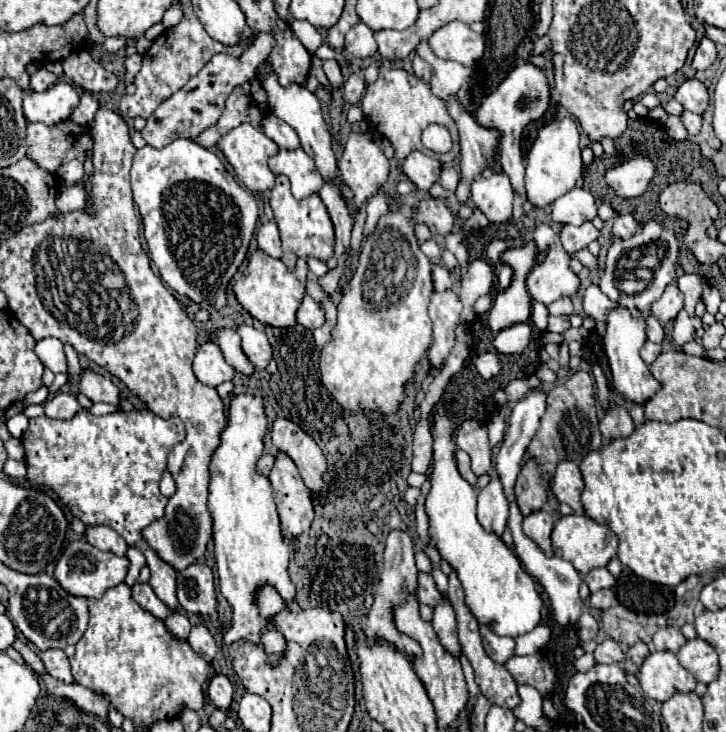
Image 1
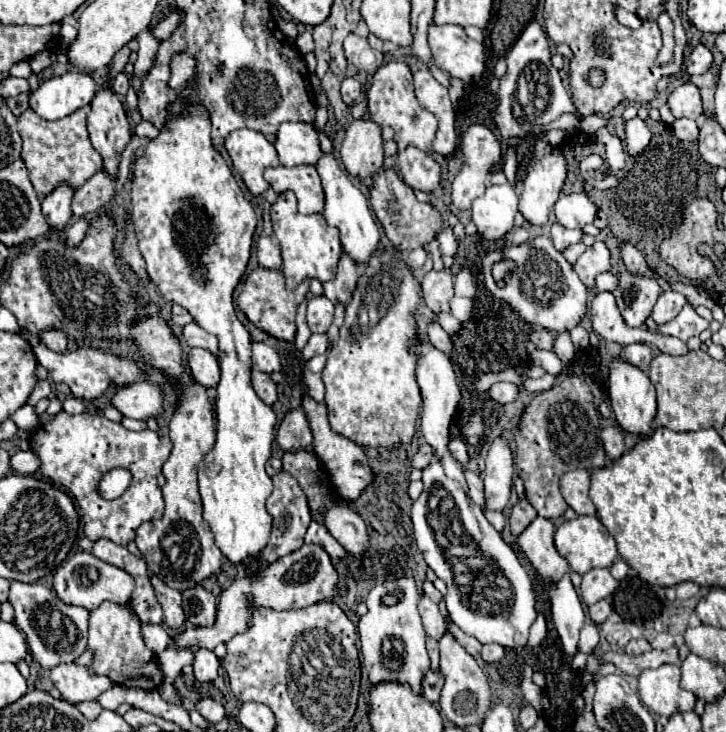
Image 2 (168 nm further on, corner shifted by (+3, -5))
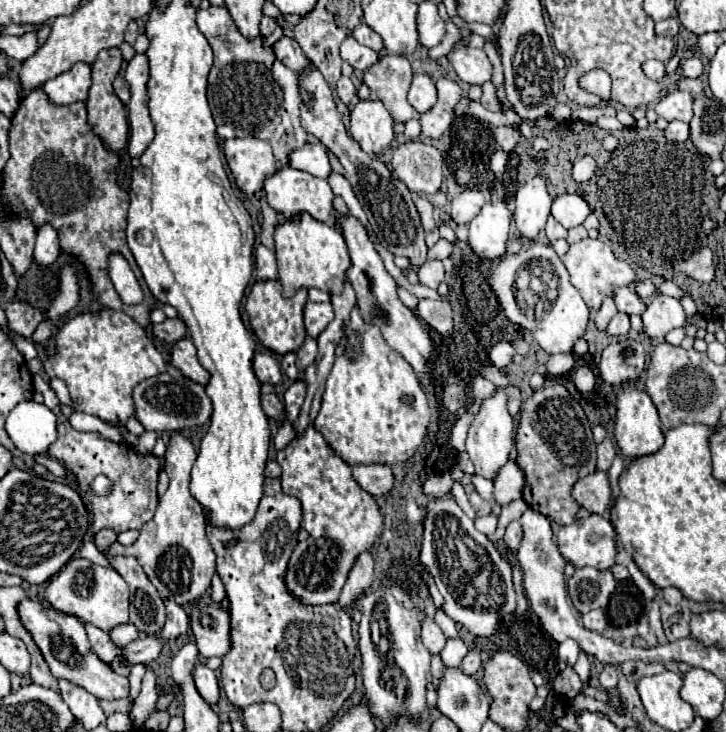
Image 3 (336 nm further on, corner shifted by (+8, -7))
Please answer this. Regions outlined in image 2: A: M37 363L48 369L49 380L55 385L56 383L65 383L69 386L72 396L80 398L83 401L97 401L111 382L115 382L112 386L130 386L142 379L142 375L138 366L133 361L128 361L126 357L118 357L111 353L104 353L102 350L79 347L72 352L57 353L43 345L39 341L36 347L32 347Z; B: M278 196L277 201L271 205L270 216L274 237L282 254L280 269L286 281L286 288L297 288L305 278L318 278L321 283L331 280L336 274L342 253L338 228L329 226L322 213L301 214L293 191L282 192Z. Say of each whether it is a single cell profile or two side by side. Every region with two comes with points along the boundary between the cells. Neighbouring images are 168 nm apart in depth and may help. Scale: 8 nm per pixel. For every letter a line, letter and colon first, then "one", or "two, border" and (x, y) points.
A: one
B: one

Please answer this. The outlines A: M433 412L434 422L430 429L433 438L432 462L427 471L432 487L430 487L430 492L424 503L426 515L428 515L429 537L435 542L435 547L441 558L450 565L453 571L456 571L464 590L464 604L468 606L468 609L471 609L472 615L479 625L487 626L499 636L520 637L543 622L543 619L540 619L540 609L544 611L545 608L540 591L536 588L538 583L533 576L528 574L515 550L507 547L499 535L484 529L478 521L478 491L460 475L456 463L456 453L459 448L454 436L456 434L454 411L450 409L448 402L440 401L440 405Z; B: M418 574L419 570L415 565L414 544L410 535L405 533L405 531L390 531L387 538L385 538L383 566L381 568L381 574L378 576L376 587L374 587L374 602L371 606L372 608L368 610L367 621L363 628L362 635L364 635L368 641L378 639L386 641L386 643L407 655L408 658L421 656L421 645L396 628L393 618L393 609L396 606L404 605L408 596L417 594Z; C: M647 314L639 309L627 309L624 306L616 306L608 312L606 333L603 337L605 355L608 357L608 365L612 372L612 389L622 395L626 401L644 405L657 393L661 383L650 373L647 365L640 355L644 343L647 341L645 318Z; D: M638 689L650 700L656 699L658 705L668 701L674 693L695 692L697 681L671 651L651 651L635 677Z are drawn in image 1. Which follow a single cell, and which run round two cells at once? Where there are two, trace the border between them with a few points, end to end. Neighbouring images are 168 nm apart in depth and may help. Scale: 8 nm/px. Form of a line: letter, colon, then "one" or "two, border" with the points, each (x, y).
A: one
B: one
C: one
D: one

